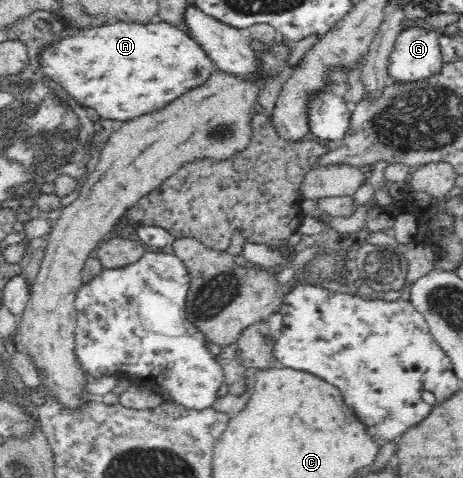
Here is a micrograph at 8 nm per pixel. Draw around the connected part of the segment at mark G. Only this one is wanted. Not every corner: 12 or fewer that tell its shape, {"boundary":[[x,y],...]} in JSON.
{"boundary":[[404,29],[388,58],[404,82],[443,65],[440,31]]}

